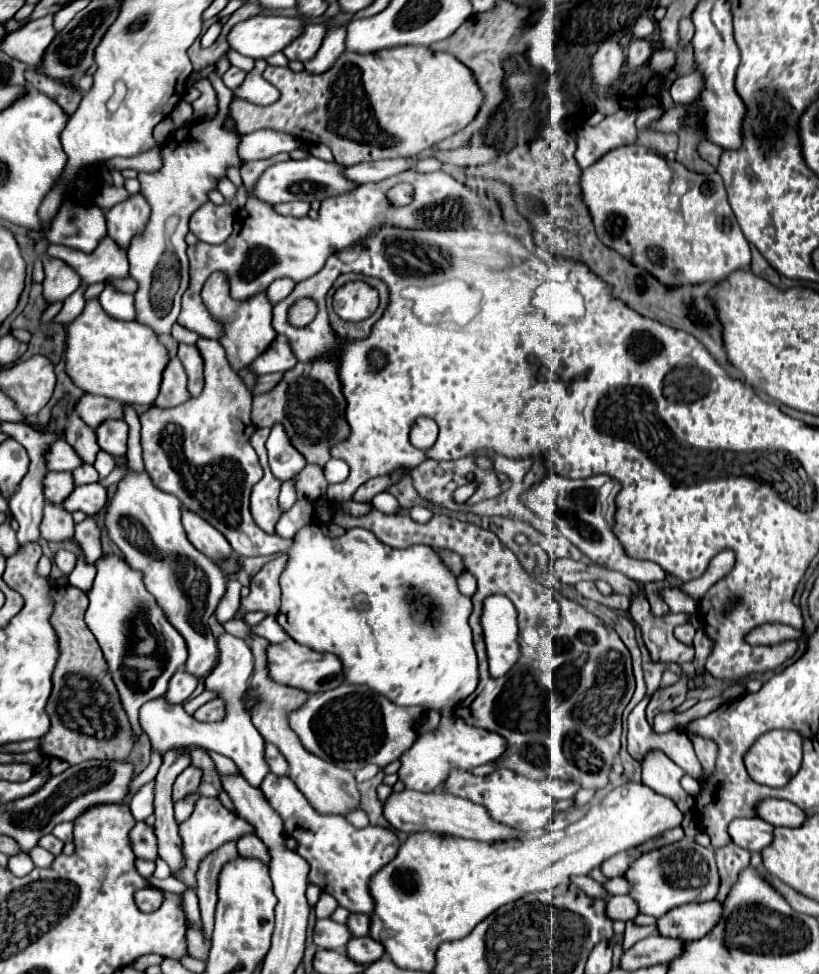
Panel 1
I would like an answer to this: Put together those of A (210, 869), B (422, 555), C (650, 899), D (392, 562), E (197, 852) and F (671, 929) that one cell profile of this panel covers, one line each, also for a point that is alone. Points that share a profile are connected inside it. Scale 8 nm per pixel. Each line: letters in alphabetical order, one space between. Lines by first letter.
A
B D
C
E
F

